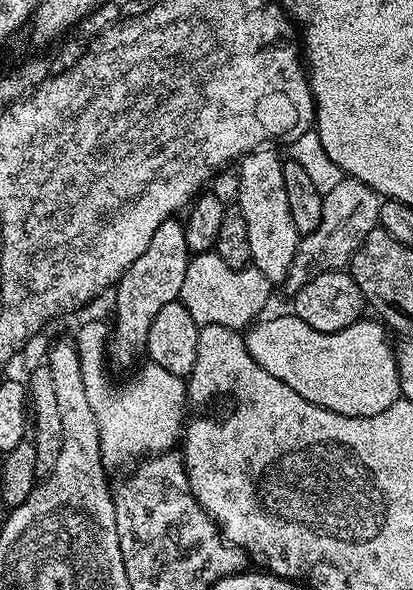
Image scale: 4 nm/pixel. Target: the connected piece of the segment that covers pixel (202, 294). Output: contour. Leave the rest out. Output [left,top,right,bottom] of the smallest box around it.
[179,250,274,330]

